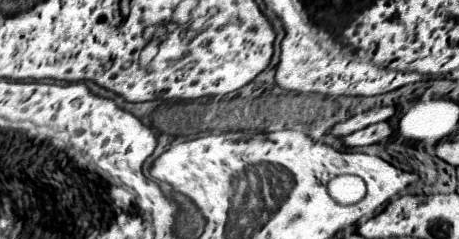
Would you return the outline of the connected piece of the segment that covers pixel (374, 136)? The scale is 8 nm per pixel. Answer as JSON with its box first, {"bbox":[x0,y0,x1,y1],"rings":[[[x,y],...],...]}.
{"bbox":[344,121,392,147],"rings":[[[384,121],[384,123],[374,123],[374,125],[370,125],[370,127],[366,127],[366,129],[360,129],[360,131],[356,131],[356,133],[346,135],[346,137],[344,137],[344,145],[348,145],[348,147],[374,145],[374,143],[386,139],[390,133],[392,133],[390,123],[386,123],[386,121]]]}

